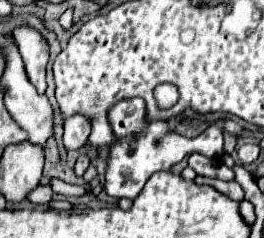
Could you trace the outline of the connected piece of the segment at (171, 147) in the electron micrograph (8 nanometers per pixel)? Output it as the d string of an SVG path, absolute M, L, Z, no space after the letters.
M129 98L129 100L121 100L117 106L109 110L109 122L113 124L113 132L119 140L109 150L105 190L107 194L115 198L137 198L137 194L143 190L151 174L159 170L169 170L173 164L181 162L187 154L198 152L210 158L221 157L224 154L223 126L225 126L225 120L223 118L217 120L217 126L209 126L196 138L185 138L169 130L167 122L149 124L145 120L145 100Z

